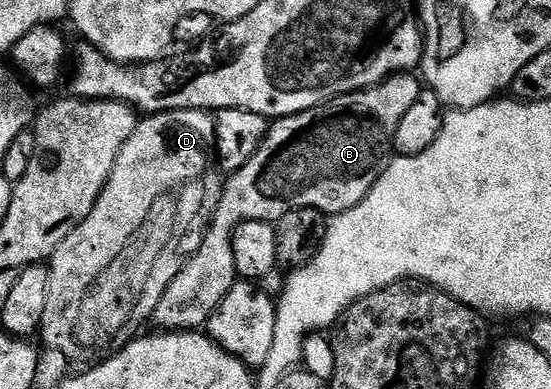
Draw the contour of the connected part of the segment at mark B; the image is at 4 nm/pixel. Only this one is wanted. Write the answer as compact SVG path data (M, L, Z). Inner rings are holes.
M417 74L391 75L376 87L348 93L339 99L329 99L319 107L273 120L262 138L258 152L248 161L248 165L233 172L225 180L218 208L207 226L200 249L186 262L184 269L176 273L172 285L164 289L164 297L160 297L160 305L156 305L152 316L153 326L158 326L155 328L162 333L198 331L205 328L212 313L216 313L220 301L228 297L238 279L236 257L232 257L232 237L234 230L244 221L274 223L284 217L284 213L301 207L325 211L327 216L333 217L360 205L360 201L368 197L372 185L376 185L395 154L396 125L400 125L400 120L408 114L409 107L416 102L416 97L420 97L423 90Z

